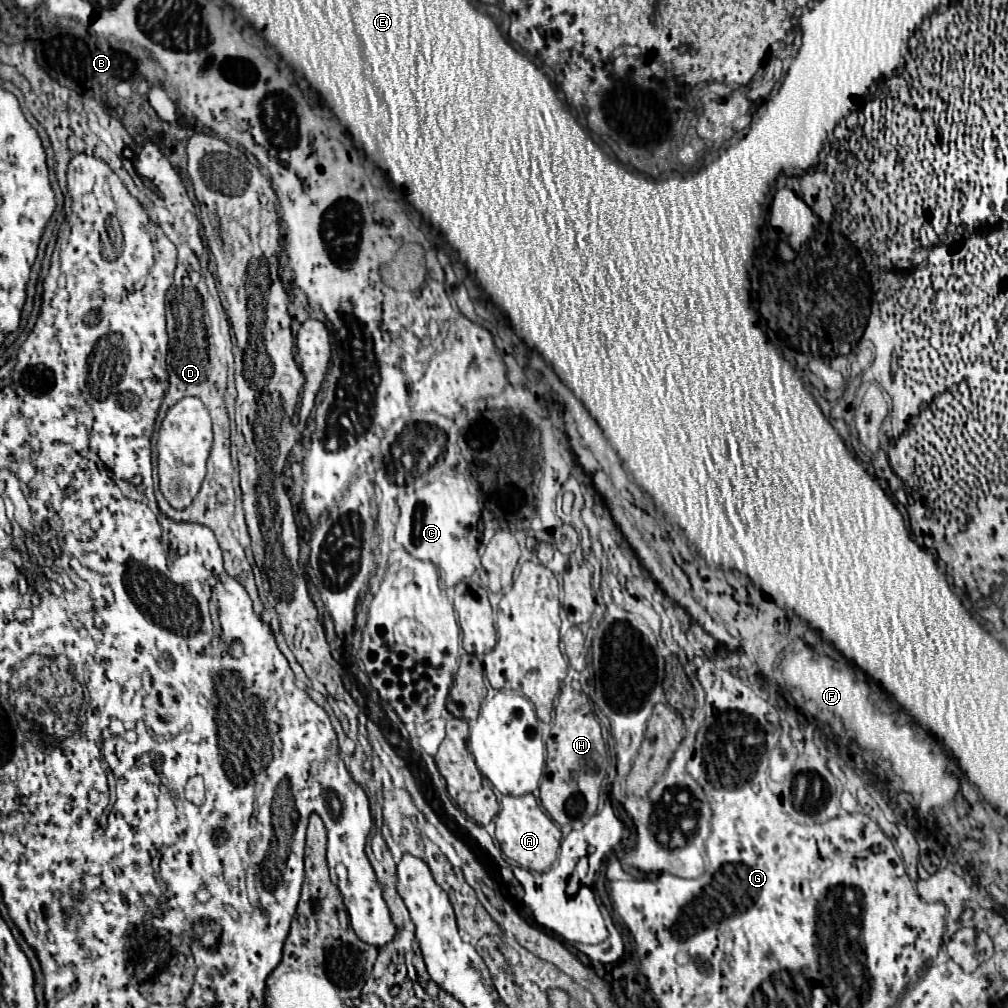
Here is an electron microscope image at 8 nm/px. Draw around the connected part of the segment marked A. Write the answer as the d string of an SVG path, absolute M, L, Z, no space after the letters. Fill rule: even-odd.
M505 795L501 799L501 811L495 817L495 837L501 845L501 851L515 861L517 865L531 871L547 871L557 859L561 847L561 829L559 825L539 807L535 795Z

